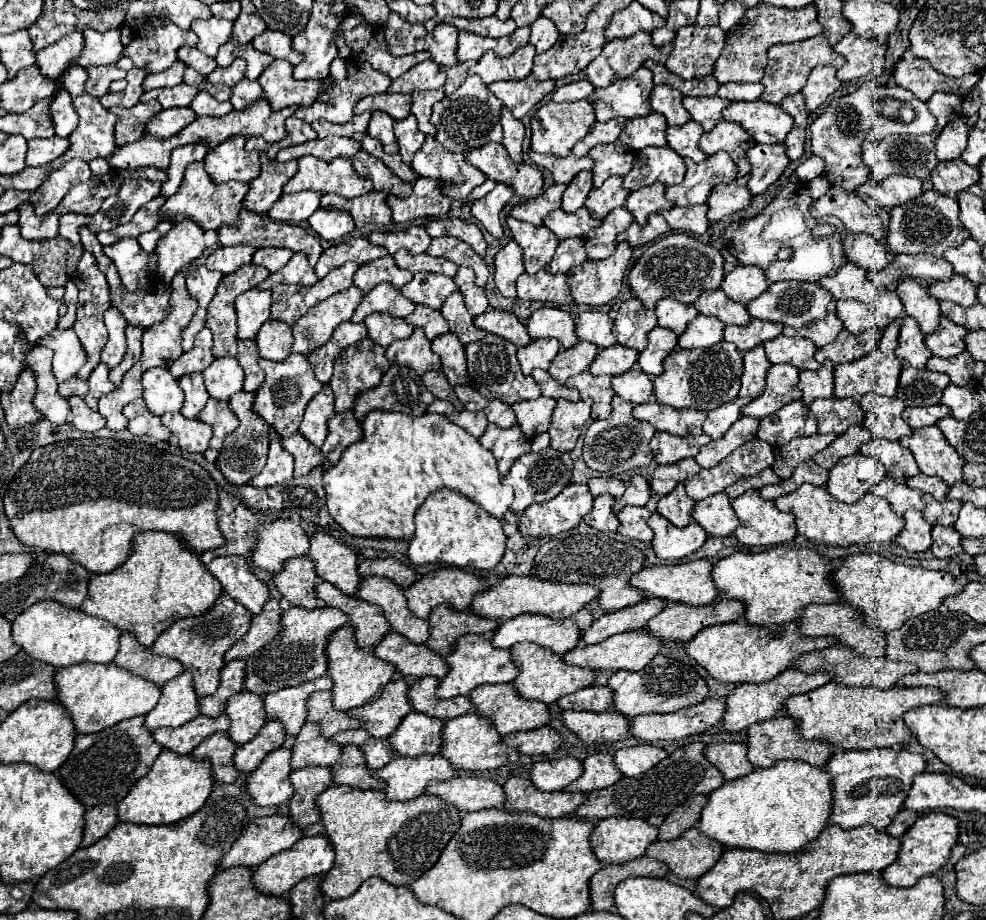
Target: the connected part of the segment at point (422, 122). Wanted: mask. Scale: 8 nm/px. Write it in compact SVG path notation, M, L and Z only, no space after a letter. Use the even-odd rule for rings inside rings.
M439 88L439 90L415 90L411 96L413 96L411 112L415 114L415 118L419 122L419 130L425 134L435 134L435 126L429 122L429 116L431 116L433 104L443 100L445 90L443 88Z

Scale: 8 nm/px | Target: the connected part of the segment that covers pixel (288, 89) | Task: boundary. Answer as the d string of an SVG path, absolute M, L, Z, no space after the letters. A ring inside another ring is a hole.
M275 60L269 64L267 70L261 72L259 84L273 110L281 110L289 104L309 106L329 90L327 80L295 80L293 64L287 60Z

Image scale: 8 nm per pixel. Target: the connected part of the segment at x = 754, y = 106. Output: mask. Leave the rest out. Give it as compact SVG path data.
M763 100L753 102L731 102L723 110L723 118L739 122L757 142L781 144L793 128L793 118L785 114L777 104Z

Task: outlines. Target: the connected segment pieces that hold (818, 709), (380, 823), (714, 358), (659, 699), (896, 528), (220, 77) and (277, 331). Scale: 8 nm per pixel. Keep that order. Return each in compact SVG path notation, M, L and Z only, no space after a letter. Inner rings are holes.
M829 682L805 694L787 698L785 710L791 718L799 720L799 732L807 740L829 740L837 748L845 750L869 750L869 748L891 748L905 746L913 740L903 714L921 704L939 704L945 692L939 688L911 688L893 686L889 690L881 688L857 688L843 686L839 682Z
M331 786L317 798L321 810L321 822L327 828L327 838L335 848L335 866L325 874L321 890L327 898L349 898L359 886L373 876L379 876L397 886L409 886L419 876L423 876L429 868L435 866L441 852L453 838L453 834L461 826L461 810L449 806L445 800L437 796L417 796L415 800L393 802L385 798L381 790L355 790L349 786Z
M717 342L709 348L695 350L673 350L665 362L665 372L655 376L655 400L661 404L669 404L673 408L695 408L695 410L713 410L737 398L739 378L743 374L743 358L731 342ZM693 386L693 392L691 392Z
M659 654L653 662L641 672L615 672L609 678L609 688L615 690L615 712L621 712L629 718L639 714L657 714L657 712L673 712L679 708L687 708L689 704L699 704L709 696L709 686L705 680L695 672L695 668L667 658Z
M801 484L795 492L779 496L775 500L775 506L783 512L795 514L795 526L801 536L807 536L813 542L827 542L831 546L851 546L856 544L865 546L871 543L883 543L893 540L905 526L905 520L901 514L893 512L889 502L873 492L867 492L857 504L845 504L835 500L825 488Z
M235 58L233 64L227 66L227 68L217 66L217 68L207 76L207 80L209 80L211 84L223 82L223 84L227 84L227 86L235 86L235 84L245 76L245 66L247 66L247 64L245 64L243 58Z
M269 320L261 326L257 338L257 348L261 358L267 360L285 360L291 352L293 346L293 336L291 336L291 326L279 320Z

